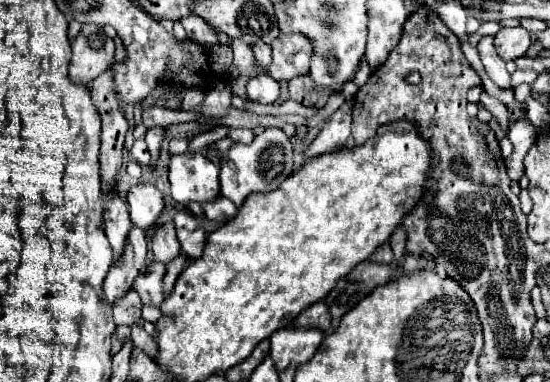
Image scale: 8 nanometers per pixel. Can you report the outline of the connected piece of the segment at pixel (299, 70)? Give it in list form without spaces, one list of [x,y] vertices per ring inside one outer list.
[[[280,34],[272,44],[272,64],[268,74],[274,80],[290,80],[308,74],[312,46],[302,34]]]

